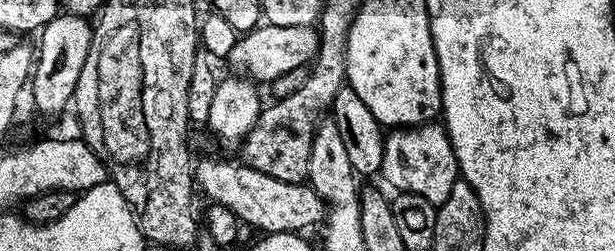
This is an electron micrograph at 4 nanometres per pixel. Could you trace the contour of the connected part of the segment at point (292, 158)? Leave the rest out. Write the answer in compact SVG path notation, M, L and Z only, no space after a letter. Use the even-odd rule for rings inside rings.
M306 84L301 86L291 96L279 98L262 109L258 122L251 128L240 147L244 165L259 172L273 176L276 180L304 183L309 177L307 160L309 147L307 145L307 130L305 134L305 106L330 105L331 98L317 86Z

